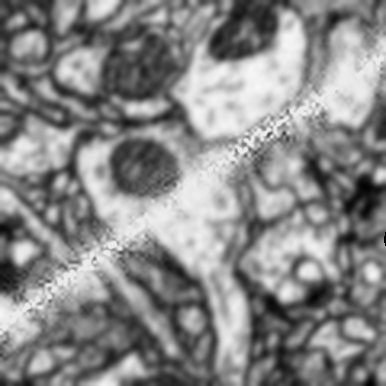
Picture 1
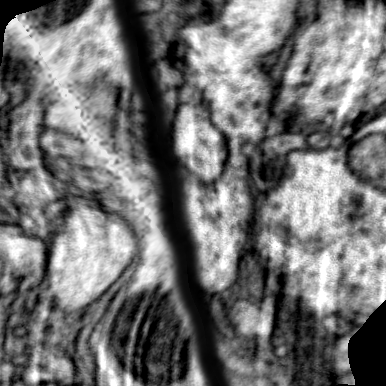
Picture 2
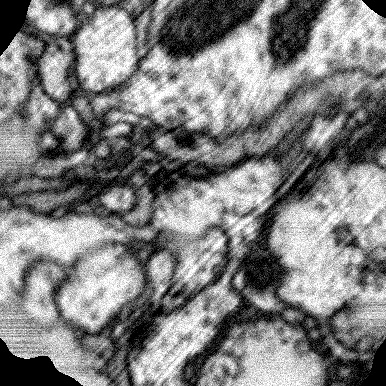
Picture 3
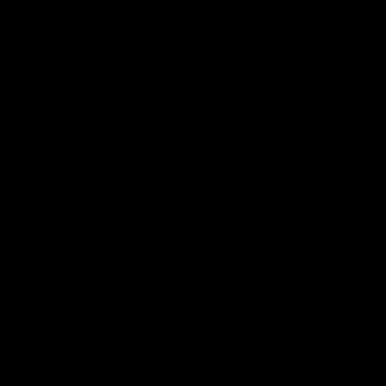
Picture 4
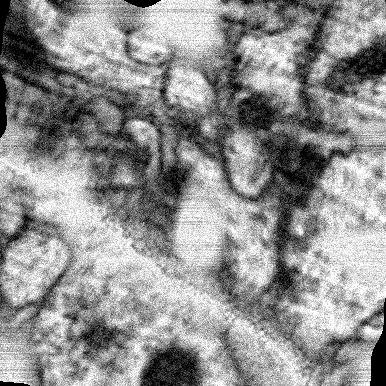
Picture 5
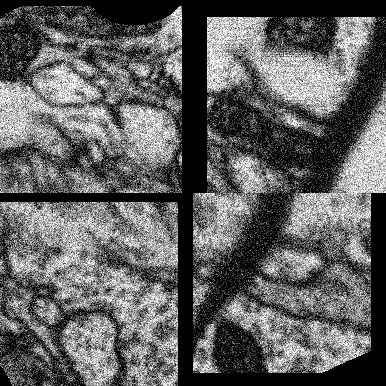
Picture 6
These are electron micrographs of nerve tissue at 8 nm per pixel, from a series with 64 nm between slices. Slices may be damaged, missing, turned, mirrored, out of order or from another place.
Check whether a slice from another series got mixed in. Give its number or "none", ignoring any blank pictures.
1

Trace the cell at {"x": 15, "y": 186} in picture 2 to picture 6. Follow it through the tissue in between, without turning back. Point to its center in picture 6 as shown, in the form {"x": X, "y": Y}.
{"x": 47, "y": 311}

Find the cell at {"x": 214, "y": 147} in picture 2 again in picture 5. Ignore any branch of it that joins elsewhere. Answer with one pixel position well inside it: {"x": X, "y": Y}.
{"x": 239, "y": 152}

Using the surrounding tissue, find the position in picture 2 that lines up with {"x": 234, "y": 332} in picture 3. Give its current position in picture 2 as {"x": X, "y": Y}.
{"x": 278, "y": 105}

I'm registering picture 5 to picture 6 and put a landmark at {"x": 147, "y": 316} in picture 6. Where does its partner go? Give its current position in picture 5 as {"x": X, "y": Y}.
{"x": 103, "y": 258}

